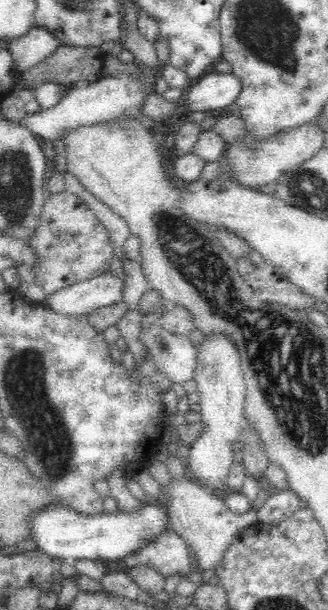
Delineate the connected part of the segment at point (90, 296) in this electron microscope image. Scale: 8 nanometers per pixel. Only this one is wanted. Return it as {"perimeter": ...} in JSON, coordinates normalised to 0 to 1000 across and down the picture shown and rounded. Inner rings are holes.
{"perimeter":[[[329,444],[207,467],[131,485],[128,498],[162,511],[204,518],[271,518],[280,511],[372,493],[384,449],[338,451]]]}

